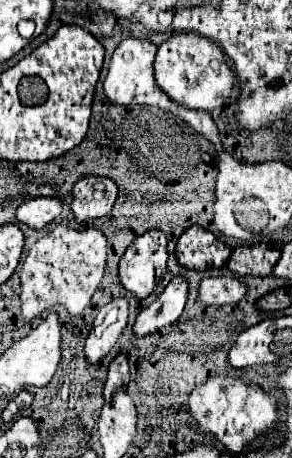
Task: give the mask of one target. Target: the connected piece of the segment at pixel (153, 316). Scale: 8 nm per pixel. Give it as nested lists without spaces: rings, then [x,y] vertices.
[[[173,277],[173,281],[165,287],[165,291],[149,307],[141,309],[141,313],[137,315],[137,321],[133,327],[135,335],[145,337],[159,331],[165,325],[175,323],[185,309],[187,295],[189,295],[187,279]]]

